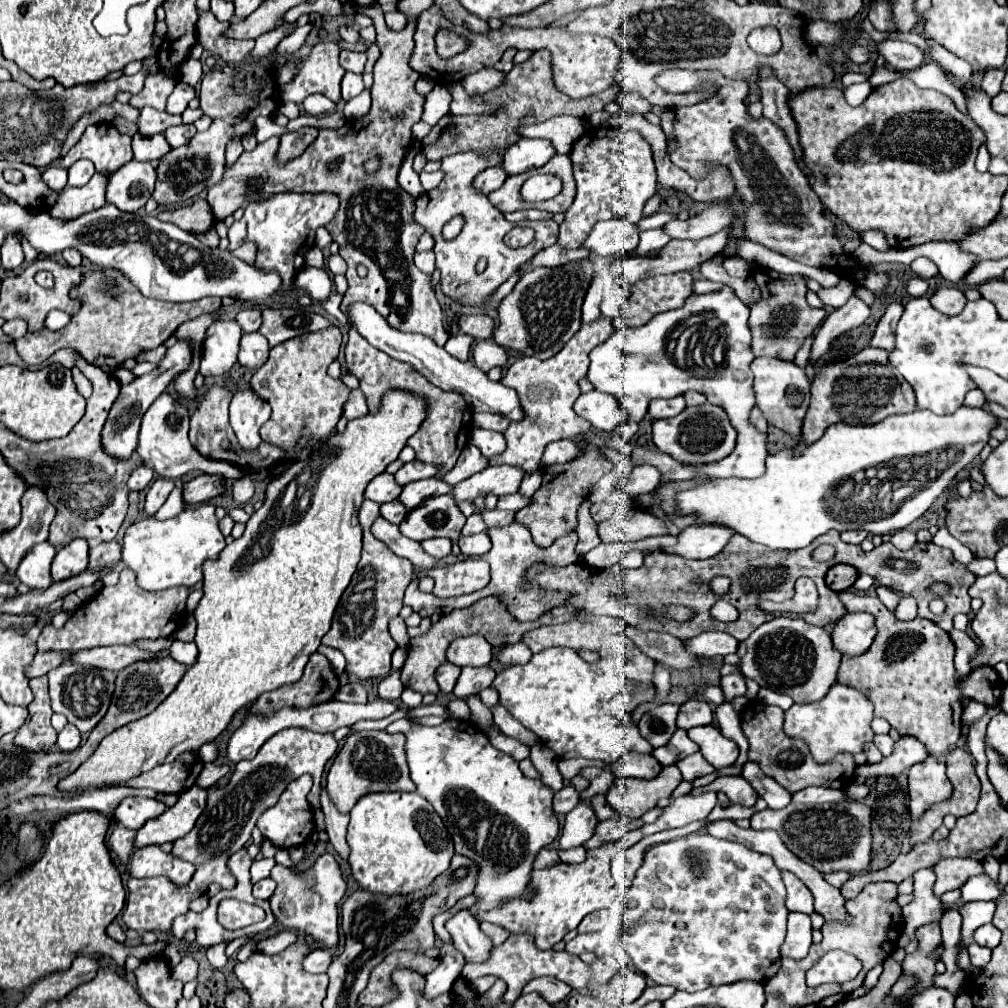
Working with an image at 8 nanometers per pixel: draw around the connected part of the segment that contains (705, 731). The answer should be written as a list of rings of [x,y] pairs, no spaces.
[[[696,726],[688,730],[688,736],[700,746],[702,756],[716,768],[732,766],[738,758],[738,746],[736,742],[728,740],[716,726]]]

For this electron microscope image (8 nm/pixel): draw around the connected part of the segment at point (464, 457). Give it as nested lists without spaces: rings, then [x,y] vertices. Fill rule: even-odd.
[[[466,446],[456,462],[456,466],[452,470],[448,470],[442,480],[450,486],[456,486],[458,482],[462,482],[464,478],[470,478],[472,474],[480,472],[486,468],[486,458],[480,454],[480,450],[476,446]]]

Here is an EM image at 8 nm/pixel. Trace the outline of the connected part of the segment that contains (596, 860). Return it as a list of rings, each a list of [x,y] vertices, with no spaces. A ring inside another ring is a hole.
[[[610,842],[596,850],[588,850],[586,860],[582,864],[560,862],[544,870],[534,870],[530,890],[536,890],[536,896],[532,900],[506,902],[502,908],[496,908],[488,914],[480,914],[480,920],[500,924],[506,930],[512,930],[512,934],[532,934],[536,938],[536,946],[548,950],[556,942],[560,942],[570,930],[576,930],[584,916],[600,908],[608,908],[614,902],[622,902],[626,898],[626,882],[618,882],[612,876],[612,858],[620,852],[622,848],[616,842]]]

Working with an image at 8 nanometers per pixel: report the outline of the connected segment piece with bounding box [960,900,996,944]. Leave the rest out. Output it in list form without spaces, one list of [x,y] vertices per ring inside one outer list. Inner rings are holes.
[[[992,900],[992,902],[970,902],[968,906],[960,908],[960,914],[964,918],[962,940],[966,944],[972,942],[972,934],[974,934],[976,928],[980,928],[982,924],[992,920],[994,910],[996,910],[996,900]]]

